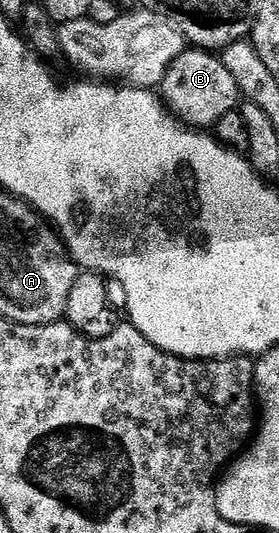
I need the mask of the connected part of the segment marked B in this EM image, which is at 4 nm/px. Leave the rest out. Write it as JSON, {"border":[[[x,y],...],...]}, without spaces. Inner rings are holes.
{"border":[[[184,49],[173,61],[161,84],[161,98],[167,110],[192,129],[211,129],[241,103],[238,85],[222,58],[202,49]]]}

